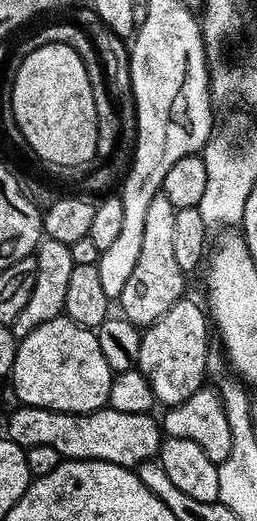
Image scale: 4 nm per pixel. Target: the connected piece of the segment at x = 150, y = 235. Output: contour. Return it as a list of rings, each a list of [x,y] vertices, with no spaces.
[[[159,194],[152,197],[148,204],[148,214],[144,224],[144,238],[140,248],[140,258],[124,284],[124,293],[116,300],[122,318],[132,321],[140,329],[145,329],[155,323],[178,299],[183,298],[186,287],[187,272],[180,269],[175,256],[175,222],[178,208],[168,201],[168,197]]]

